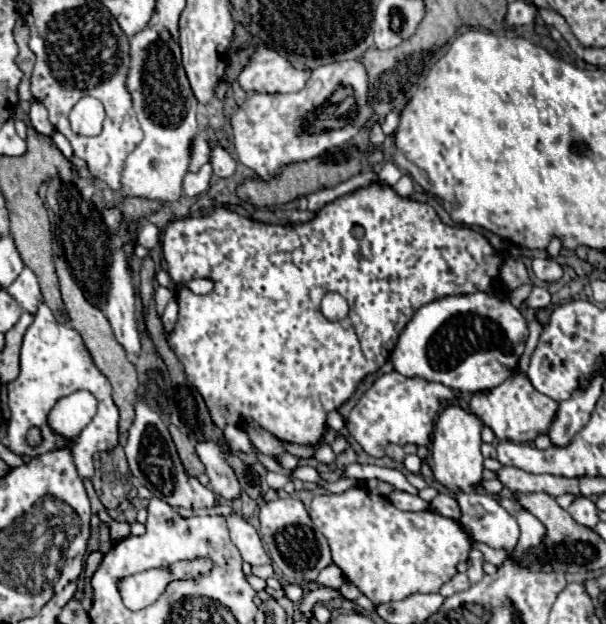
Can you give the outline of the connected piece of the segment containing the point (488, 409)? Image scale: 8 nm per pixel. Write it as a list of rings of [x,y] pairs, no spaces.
[[[536,319],[530,321],[528,327],[530,327],[530,335],[528,335],[528,343],[526,343],[526,353],[520,359],[518,371],[512,377],[508,377],[502,385],[498,385],[496,389],[474,393],[470,407],[468,407],[472,413],[476,413],[482,419],[484,425],[488,425],[494,431],[494,435],[498,439],[508,439],[514,443],[530,443],[538,435],[548,433],[548,425],[552,425],[552,417],[556,417],[556,409],[558,409],[558,403],[552,401],[550,397],[544,397],[542,393],[536,393],[536,389],[532,389],[532,383],[526,377],[530,353],[534,351],[538,337],[542,333],[542,325]]]

